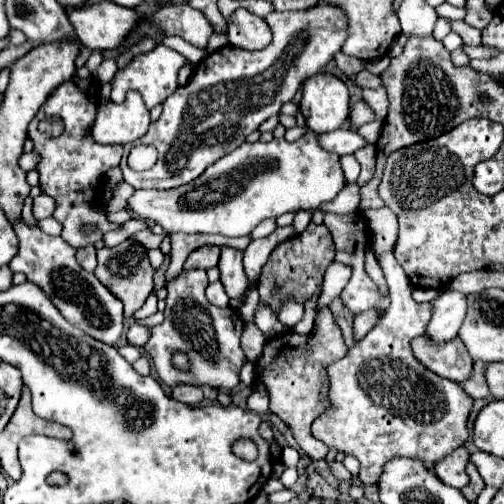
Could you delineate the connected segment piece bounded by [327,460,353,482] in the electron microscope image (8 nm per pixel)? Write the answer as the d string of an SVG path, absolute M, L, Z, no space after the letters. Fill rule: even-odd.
M333 460L333 462L327 462L327 466L329 466L331 474L333 474L339 482L353 482L353 476L343 468L343 464L341 464L341 462Z

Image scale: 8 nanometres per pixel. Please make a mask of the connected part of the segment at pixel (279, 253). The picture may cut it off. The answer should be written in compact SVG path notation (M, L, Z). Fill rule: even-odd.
M309 224L305 232L281 242L269 256L267 264L261 270L261 276L257 280L257 290L259 290L259 302L273 308L273 312L281 310L281 304L287 298L293 297L301 304L315 294L321 288L323 274L327 266L335 260L335 244L331 240L329 230L321 224ZM275 288L281 288L281 292L275 292Z

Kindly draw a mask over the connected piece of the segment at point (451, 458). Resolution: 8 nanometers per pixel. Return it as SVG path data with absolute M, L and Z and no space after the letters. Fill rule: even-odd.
M457 448L435 466L435 474L447 486L461 490L469 484L469 476L465 472L467 464L469 464L469 452L465 448Z

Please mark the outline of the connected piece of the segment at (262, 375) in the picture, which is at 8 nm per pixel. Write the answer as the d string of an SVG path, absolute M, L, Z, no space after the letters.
M323 308L317 316L317 332L311 332L307 336L287 332L279 338L273 338L265 344L263 354L257 362L257 376L267 386L269 398L271 398L269 410L289 426L301 450L305 450L315 460L323 460L329 450L311 434L313 420L329 406L327 366L331 362L341 360L345 354L347 354L347 348L343 344L341 330L335 324L329 308Z

